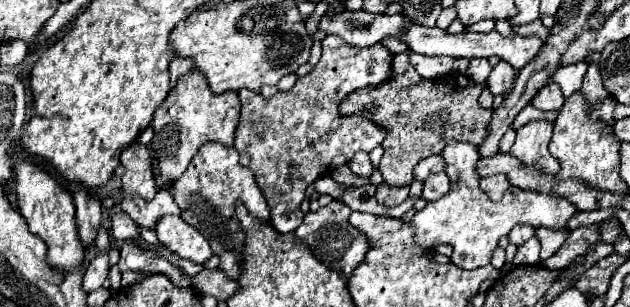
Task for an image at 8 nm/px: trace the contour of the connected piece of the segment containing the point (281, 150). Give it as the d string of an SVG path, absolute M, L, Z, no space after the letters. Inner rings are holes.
M330 34L322 40L322 58L314 72L298 78L290 90L276 92L272 98L262 98L260 93L247 88L238 91L242 116L234 148L240 152L240 164L256 174L256 184L270 208L270 222L278 232L288 234L298 228L304 218L300 202L316 178L346 164L356 152L370 152L382 144L384 130L370 116L356 114L342 118L338 116L338 104L356 88L384 84L392 72L392 58L394 54L382 44L356 48Z

